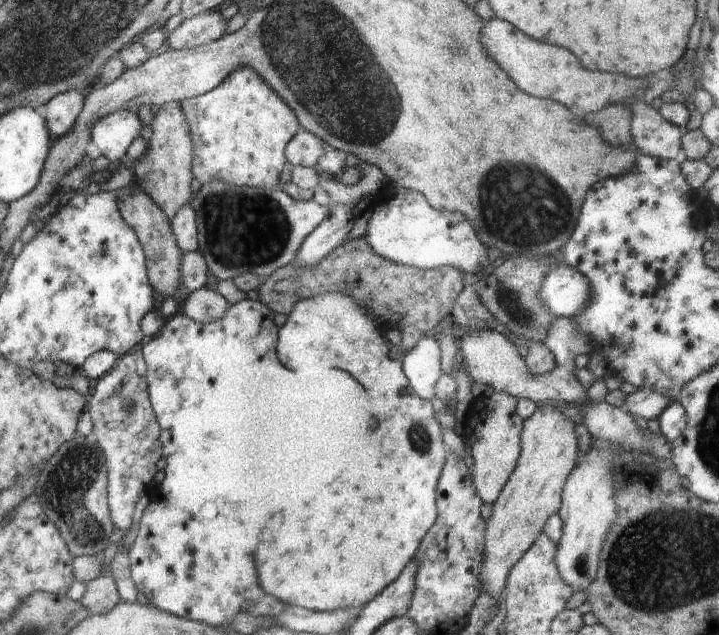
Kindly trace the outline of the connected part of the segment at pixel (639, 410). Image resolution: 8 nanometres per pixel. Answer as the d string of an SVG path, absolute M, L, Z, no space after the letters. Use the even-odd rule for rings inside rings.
M638 389L633 394L624 397L622 402L623 410L634 417L644 418L644 420L658 419L663 409L672 402L671 397L664 397L660 394Z

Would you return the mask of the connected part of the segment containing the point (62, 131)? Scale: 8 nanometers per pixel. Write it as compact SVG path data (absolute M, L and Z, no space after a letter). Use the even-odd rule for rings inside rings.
M67 91L54 96L43 106L41 112L54 141L66 137L74 129L77 117L84 107L84 100L80 92Z

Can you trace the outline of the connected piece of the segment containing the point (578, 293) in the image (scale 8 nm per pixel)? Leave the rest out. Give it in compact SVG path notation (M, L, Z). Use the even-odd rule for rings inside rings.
M555 263L542 280L538 297L554 316L574 318L589 303L588 279L563 263Z

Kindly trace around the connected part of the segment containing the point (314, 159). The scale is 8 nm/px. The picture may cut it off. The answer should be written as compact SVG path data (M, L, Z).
M298 132L286 146L285 158L291 166L314 167L329 148L310 132Z

